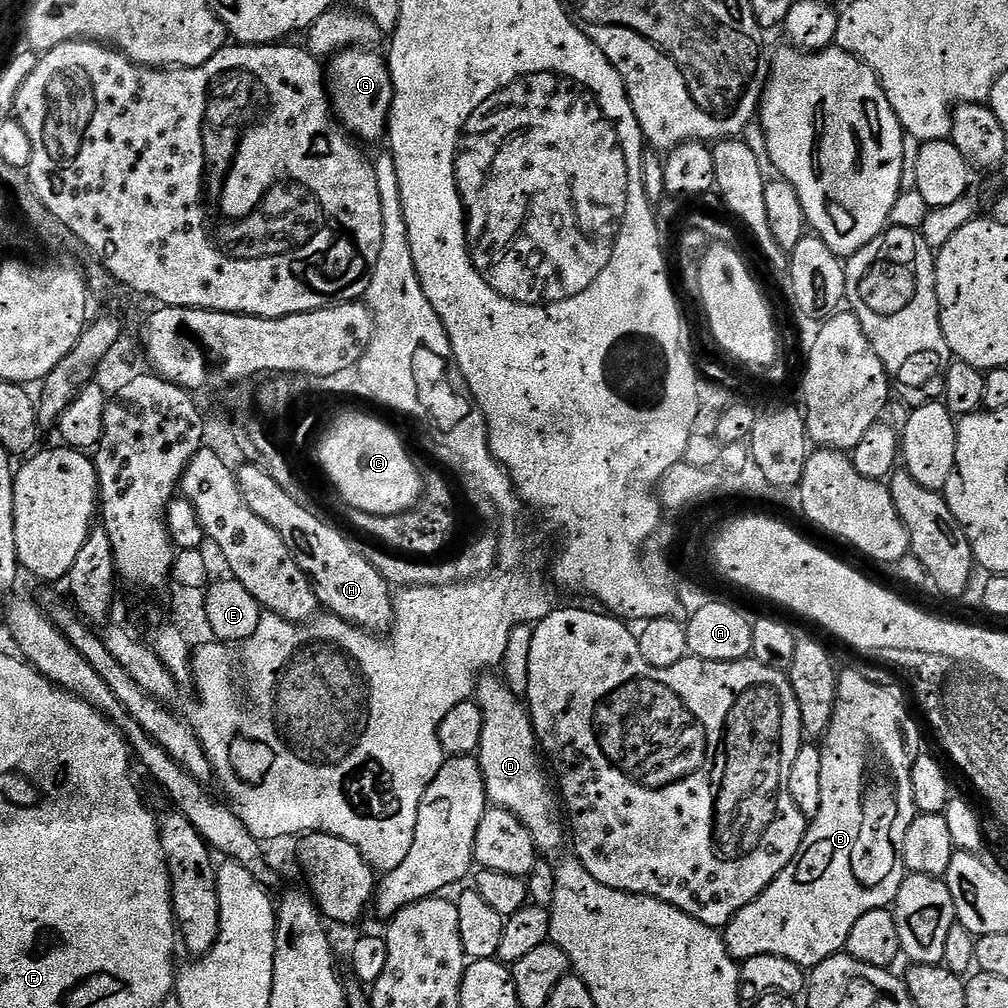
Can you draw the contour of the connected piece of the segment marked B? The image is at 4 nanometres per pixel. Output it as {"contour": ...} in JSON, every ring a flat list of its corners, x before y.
{"contour":[[841,671,836,681,834,714,830,718,827,732,822,737,819,750,822,756,822,806,818,806,818,814,808,825,808,832,804,835,799,854,789,862,786,870,782,870,782,874,778,874,778,878,774,878,774,882,770,882,770,886,766,886,766,890,762,890,762,894,758,894,758,898,754,898,754,902,742,906,742,910,738,910,738,914,734,914,729,924,722,930,728,953,737,962,743,962,762,954,774,954,778,958,786,958,794,962,805,970,814,969,826,958,843,953,847,949,850,930,854,930,854,922,858,922,862,914,870,914,870,910,895,905,896,895,906,875,902,858,902,842,906,842,906,830,910,830,910,822,914,822,914,818,918,815,914,806,914,786,910,786,910,770,914,770,916,757,922,752,920,728,916,725,915,718,908,713,903,698,894,689,883,688,882,685,867,680,860,672]]}

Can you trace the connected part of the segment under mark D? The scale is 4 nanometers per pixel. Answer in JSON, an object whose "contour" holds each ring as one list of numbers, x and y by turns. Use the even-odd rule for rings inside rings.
{"contour":[[496,674,485,675,474,693,484,715,478,759,485,780,485,794,495,807,504,808,523,822,532,835,537,853,552,854,548,852,556,852,566,844,561,801,550,783,525,701,515,696,499,675,492,675]]}

